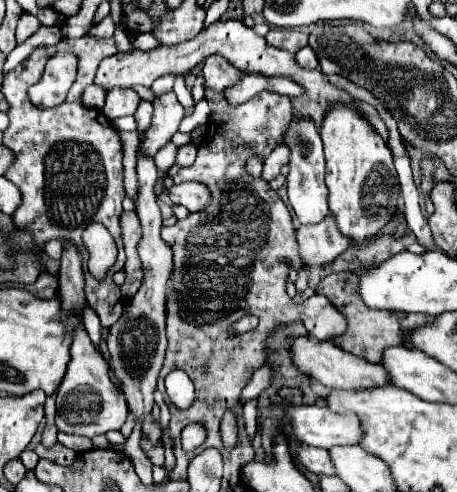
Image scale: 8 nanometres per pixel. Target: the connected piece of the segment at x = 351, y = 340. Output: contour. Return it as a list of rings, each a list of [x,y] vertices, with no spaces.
[[[339,272],[339,274],[329,274],[325,276],[317,290],[317,294],[323,294],[329,298],[329,302],[347,318],[347,330],[343,336],[335,336],[333,342],[343,348],[345,352],[351,352],[359,358],[365,358],[367,362],[379,362],[381,360],[381,352],[387,346],[397,346],[397,344],[405,344],[411,348],[411,344],[407,342],[407,334],[415,328],[421,326],[421,322],[425,324],[431,316],[425,314],[405,314],[405,312],[391,312],[391,310],[371,310],[367,308],[361,298],[357,296],[357,274],[355,272]]]

